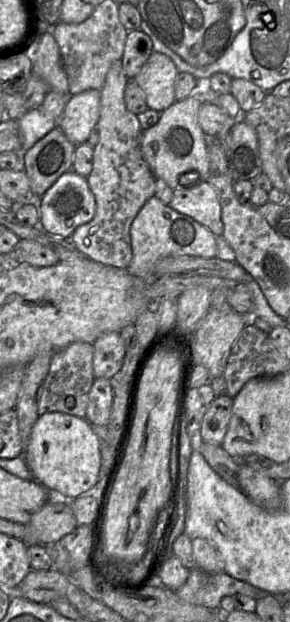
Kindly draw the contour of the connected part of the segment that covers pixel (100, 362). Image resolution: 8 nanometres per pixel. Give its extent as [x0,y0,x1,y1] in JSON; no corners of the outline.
[93,332,126,379]

